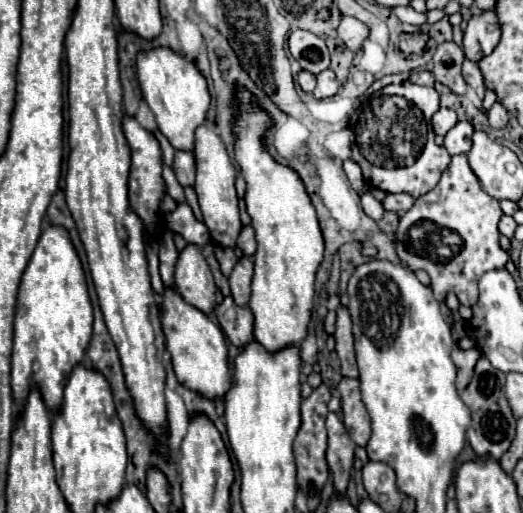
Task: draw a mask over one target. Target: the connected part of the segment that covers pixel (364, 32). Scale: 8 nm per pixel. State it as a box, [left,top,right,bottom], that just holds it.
[338,16,368,50]

